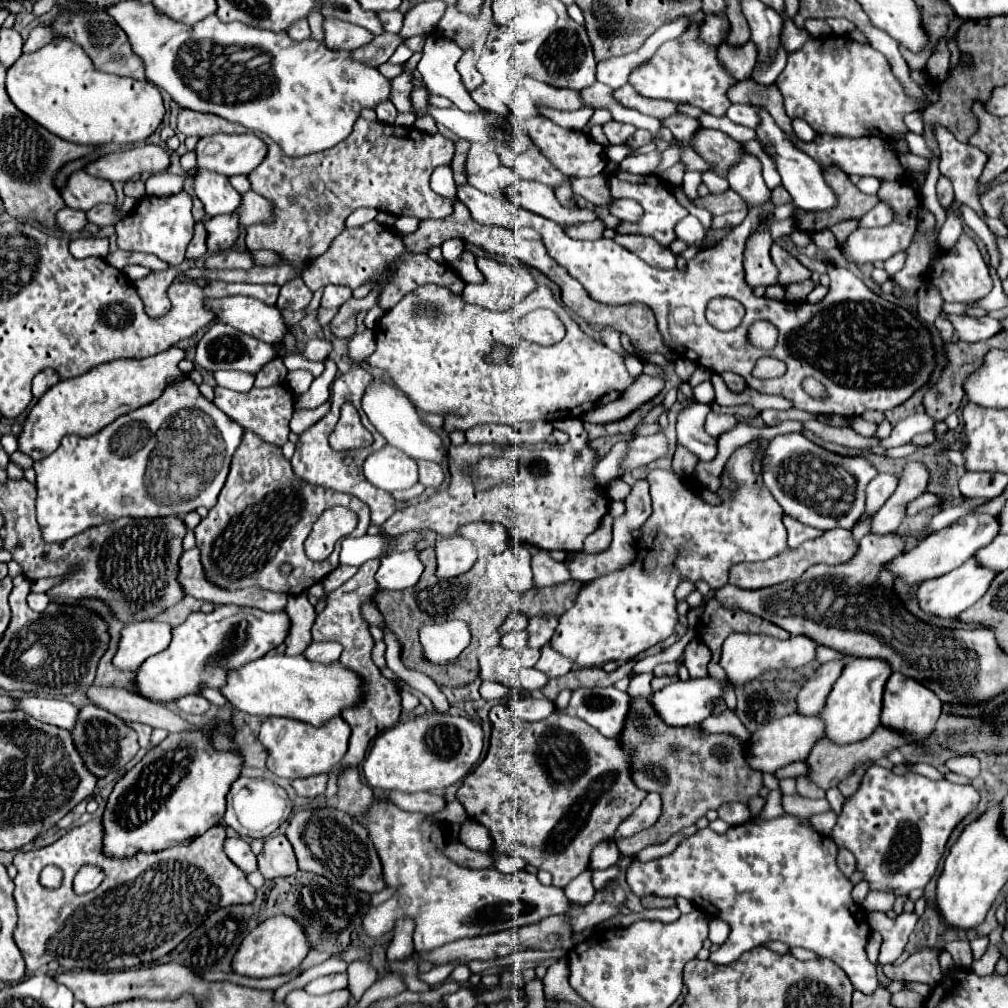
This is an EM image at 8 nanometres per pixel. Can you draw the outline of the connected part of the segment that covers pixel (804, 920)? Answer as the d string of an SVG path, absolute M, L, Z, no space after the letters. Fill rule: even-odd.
M784 814L772 820L750 820L740 826L730 826L724 834L716 834L706 828L684 838L678 848L668 856L648 862L640 862L638 858L634 858L626 868L626 882L638 898L650 894L662 898L682 896L692 900L696 908L708 910L708 916L718 916L726 920L732 932L730 938L720 946L720 950L710 954L710 960L716 964L730 964L754 946L766 944L770 940L780 940L788 946L802 946L822 958L830 958L846 972L856 990L870 996L878 988L876 966L868 962L864 952L870 936L870 926L860 906L856 920L856 904L850 896L852 884L846 876L840 874L836 866L836 848L838 846L832 838L818 834L800 818Z

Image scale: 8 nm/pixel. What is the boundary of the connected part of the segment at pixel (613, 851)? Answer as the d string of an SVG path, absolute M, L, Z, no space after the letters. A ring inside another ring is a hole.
M604 840L604 842L596 844L590 852L590 868L594 868L594 870L610 868L618 862L618 858L620 858L618 846L612 840Z

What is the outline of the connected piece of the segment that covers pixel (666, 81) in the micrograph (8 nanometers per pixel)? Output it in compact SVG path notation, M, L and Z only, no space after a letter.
M698 11L691 16L694 25L682 34L682 38L676 38L674 42L664 42L658 48L658 54L650 58L650 62L644 62L630 74L630 86L644 98L654 100L670 100L676 104L690 104L698 106L706 114L712 114L716 118L722 118L732 104L726 96L728 88L736 84L736 78L728 74L728 70L718 60L718 54L714 46L706 46L698 35L698 25L704 20L703 11Z

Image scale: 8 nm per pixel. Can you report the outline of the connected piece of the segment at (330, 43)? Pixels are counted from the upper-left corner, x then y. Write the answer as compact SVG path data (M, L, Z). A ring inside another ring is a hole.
M324 18L322 30L324 42L332 50L356 50L372 40L372 34L366 28L340 22L338 18Z

